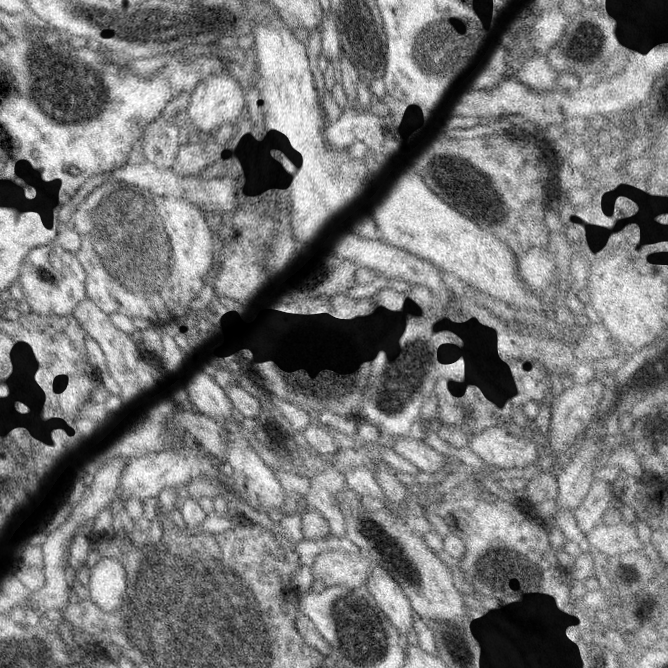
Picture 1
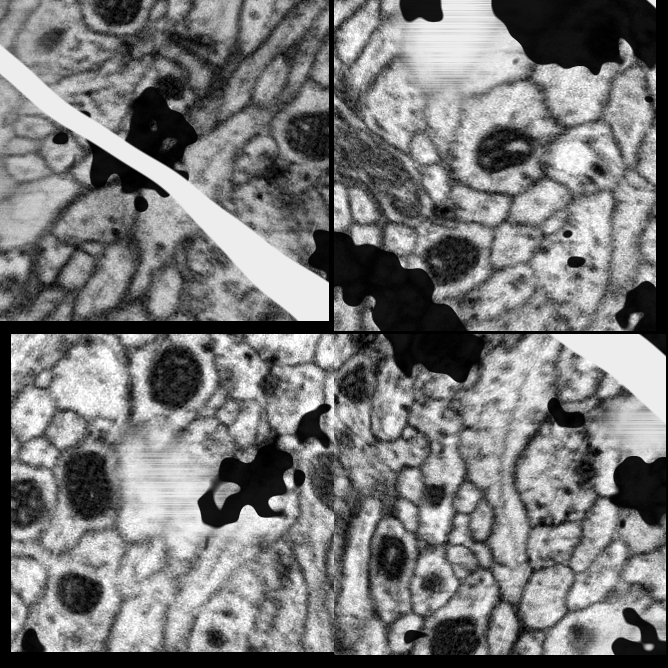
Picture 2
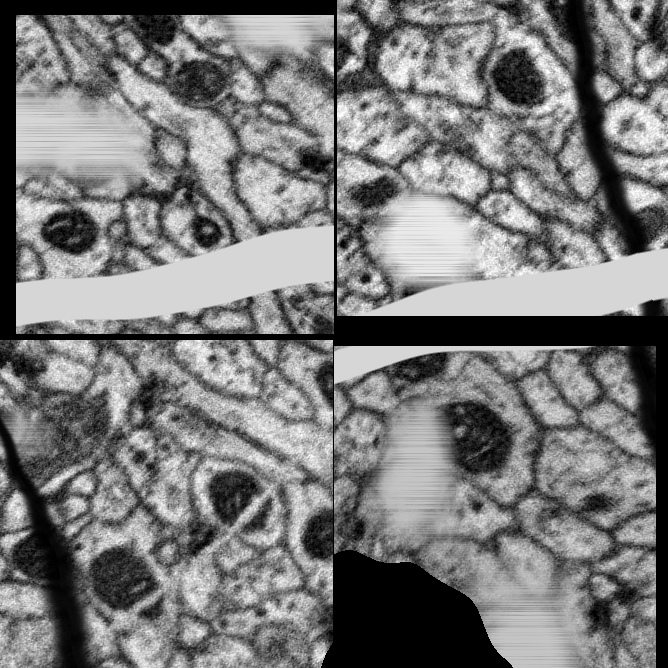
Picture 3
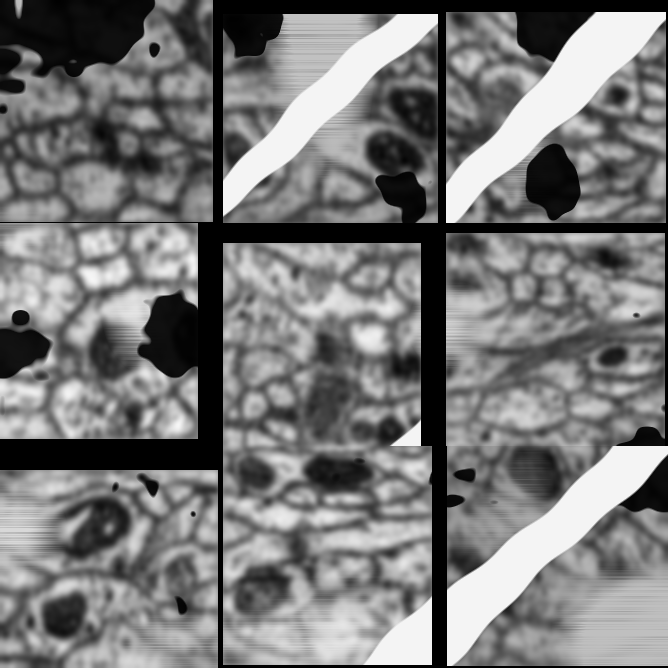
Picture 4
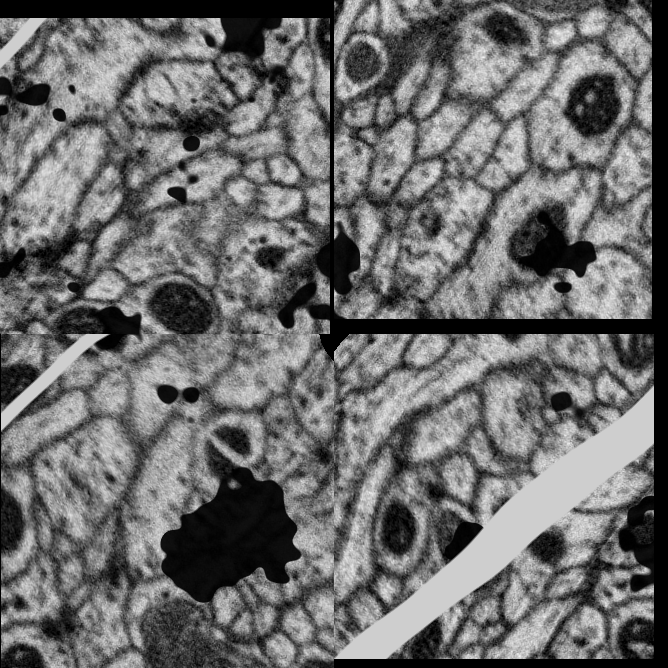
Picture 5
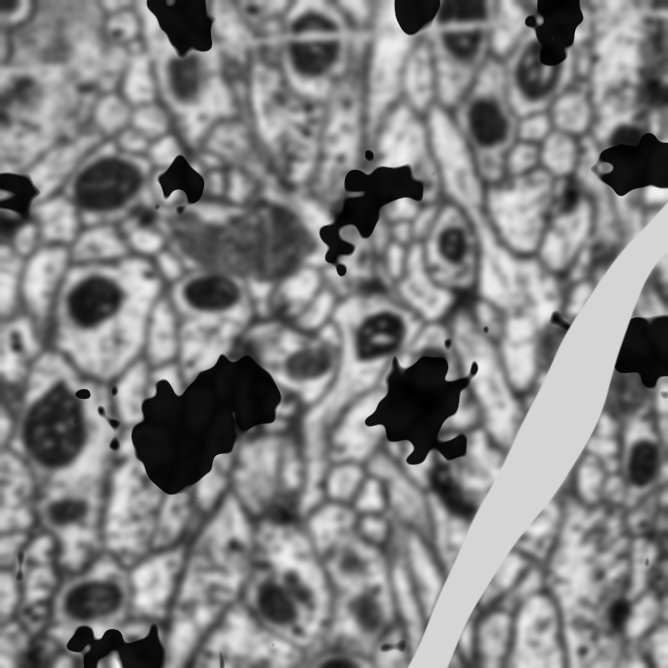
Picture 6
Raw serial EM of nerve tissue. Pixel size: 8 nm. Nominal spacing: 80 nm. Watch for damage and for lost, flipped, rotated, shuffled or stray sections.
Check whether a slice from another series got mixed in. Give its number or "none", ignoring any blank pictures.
1

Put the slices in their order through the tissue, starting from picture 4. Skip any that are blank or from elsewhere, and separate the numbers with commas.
4, 3, 6, 5, 2

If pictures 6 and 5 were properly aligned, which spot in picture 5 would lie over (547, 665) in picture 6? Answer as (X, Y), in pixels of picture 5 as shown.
(31, 200)

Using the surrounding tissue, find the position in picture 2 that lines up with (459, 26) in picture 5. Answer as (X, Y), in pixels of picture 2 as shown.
(361, 77)

